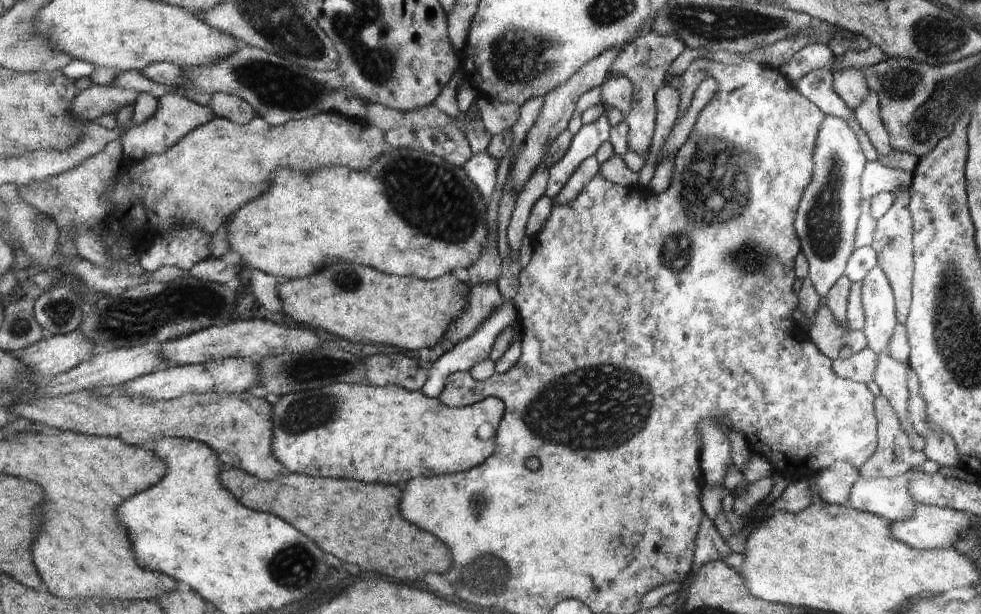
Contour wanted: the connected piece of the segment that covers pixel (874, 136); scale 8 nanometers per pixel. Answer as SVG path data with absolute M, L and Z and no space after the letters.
M872 92L871 96L855 110L855 120L868 135L880 158L892 154L894 148L891 146L890 134L883 122L879 95Z

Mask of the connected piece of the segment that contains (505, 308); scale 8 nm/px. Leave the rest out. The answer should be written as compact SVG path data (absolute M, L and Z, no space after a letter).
M503 299L503 306L500 307L475 333L474 336L468 337L464 342L458 343L454 348L451 348L449 352L443 354L436 362L433 362L432 369L428 372L427 381L424 383L422 392L432 396L432 398L438 399L440 393L443 392L443 388L446 386L447 378L456 371L469 370L479 362L488 358L496 338L510 326L514 326L518 323L518 310L514 306L512 301L506 301Z

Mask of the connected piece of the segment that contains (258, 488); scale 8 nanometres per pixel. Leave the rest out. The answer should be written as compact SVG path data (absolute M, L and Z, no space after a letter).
M234 465L224 466L223 482L235 492L244 506L292 522L298 530L304 530L308 538L316 538L324 550L336 558L360 566L362 570L378 572L404 582L422 580L424 574L446 574L452 566L450 550L438 538L400 516L402 492L396 486L312 478L300 476L300 473L288 473L285 468L278 481L264 481Z

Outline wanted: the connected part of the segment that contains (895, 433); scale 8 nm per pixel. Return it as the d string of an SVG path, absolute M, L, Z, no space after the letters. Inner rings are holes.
M882 395L875 398L875 418L878 420L878 448L875 450L874 456L860 468L860 477L866 477L867 479L893 478L910 472L915 466L921 465L927 459L924 451L915 451L912 448L910 439L900 428L893 406L890 406L888 400Z

